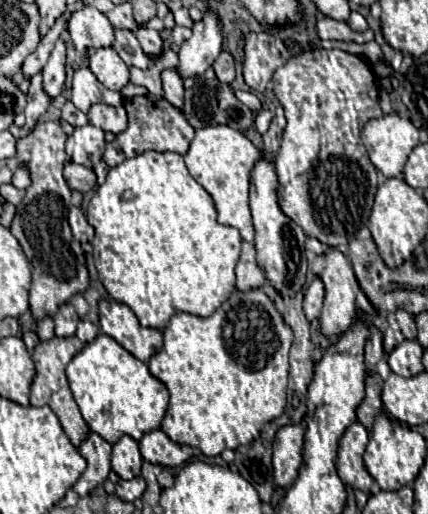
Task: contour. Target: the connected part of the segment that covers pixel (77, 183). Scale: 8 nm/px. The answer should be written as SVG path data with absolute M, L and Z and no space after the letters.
M67 162L65 170L63 170L65 182L71 190L79 190L79 192L89 192L91 188L95 188L97 180L95 180L95 172L87 166L75 164L75 162Z

